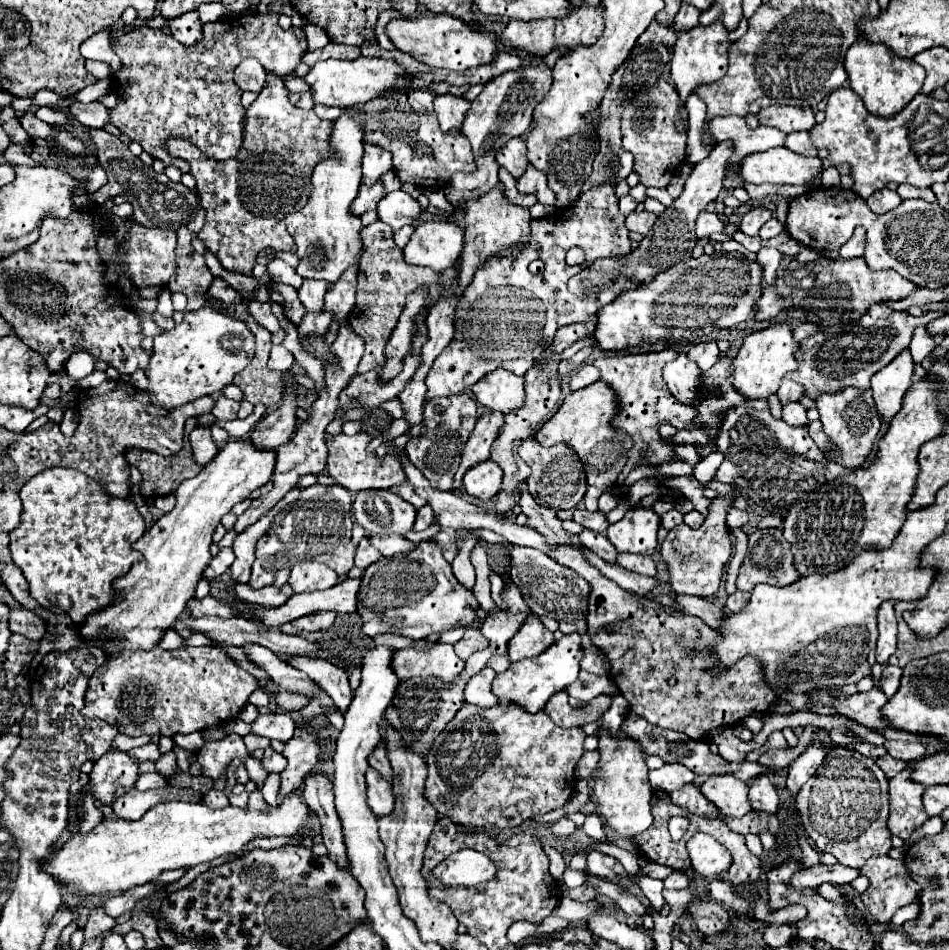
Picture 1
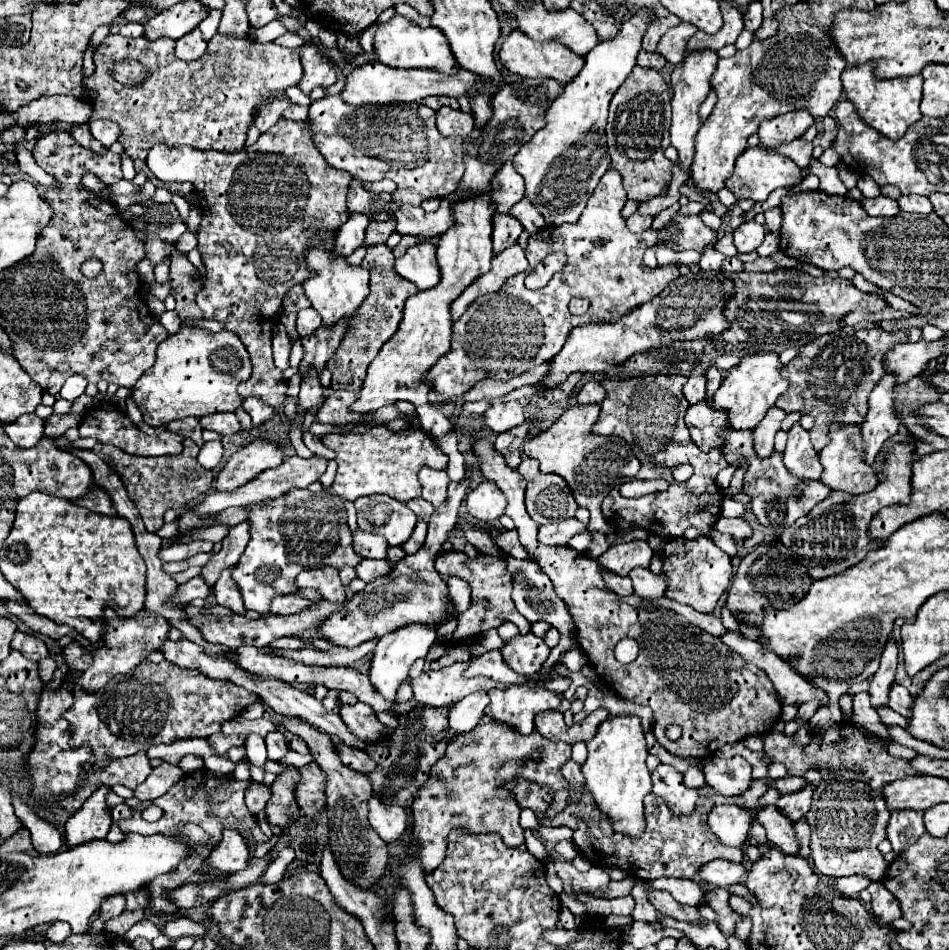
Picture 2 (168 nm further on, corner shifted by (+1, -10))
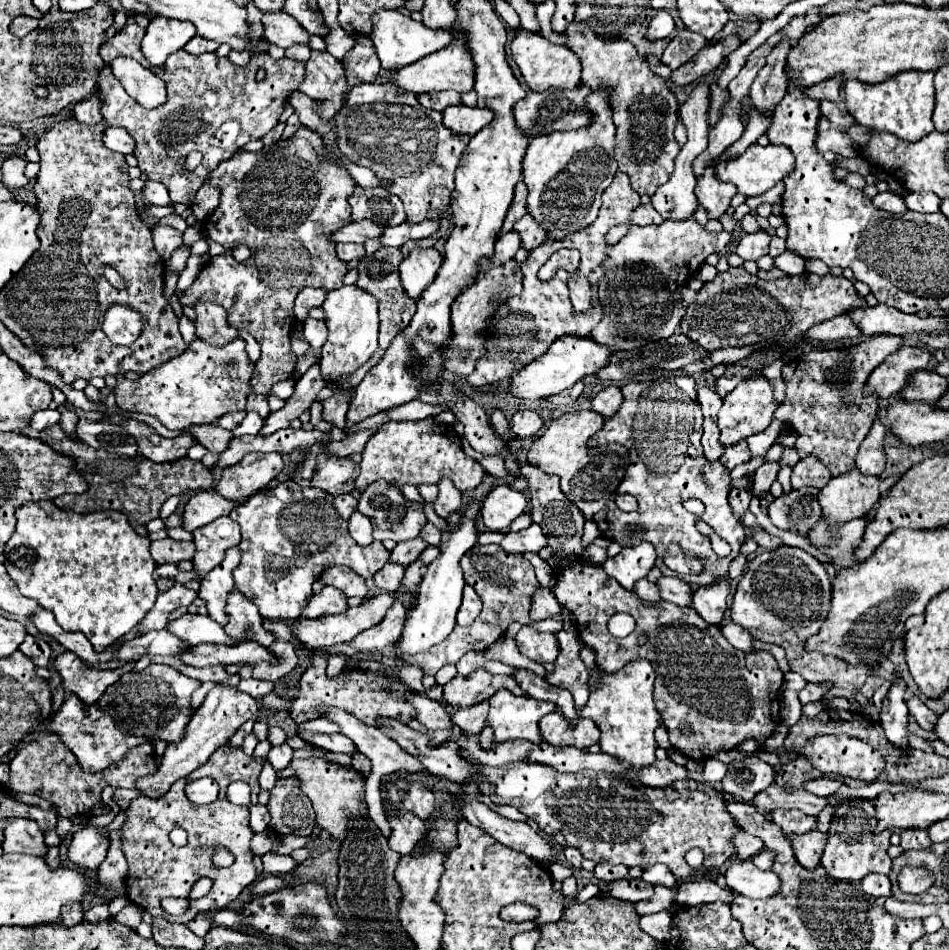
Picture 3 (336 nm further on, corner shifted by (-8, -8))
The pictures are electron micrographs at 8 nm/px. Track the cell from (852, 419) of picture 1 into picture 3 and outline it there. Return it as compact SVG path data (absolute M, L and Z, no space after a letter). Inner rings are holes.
M858 469L828 481L818 493L822 517L828 525L844 525L846 521L866 517L880 499L878 477L866 477Z

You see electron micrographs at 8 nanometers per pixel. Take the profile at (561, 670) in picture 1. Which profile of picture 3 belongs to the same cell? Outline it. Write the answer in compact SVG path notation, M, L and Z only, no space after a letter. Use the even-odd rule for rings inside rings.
M502 689L490 699L488 723L494 729L494 741L514 741L524 739L532 743L542 743L538 721L540 717L556 711L556 705L538 701L532 697L516 697Z

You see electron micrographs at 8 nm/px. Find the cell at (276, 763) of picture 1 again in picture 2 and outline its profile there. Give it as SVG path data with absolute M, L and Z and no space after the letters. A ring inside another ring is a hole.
M251 781L249 787L245 789L245 803L247 803L247 807L249 807L249 811L251 811L253 815L257 815L259 811L263 811L263 807L265 807L269 795L271 795L269 787L271 787L271 785Z

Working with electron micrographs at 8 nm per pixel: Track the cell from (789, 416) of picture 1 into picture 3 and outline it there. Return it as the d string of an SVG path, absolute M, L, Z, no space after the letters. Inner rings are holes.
M806 457L798 461L798 465L792 469L792 487L802 489L802 487L814 487L822 489L830 481L830 471L816 459L816 457Z

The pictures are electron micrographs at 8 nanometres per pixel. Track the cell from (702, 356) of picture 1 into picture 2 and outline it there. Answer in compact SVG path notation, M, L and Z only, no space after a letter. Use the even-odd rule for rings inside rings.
M691 373L689 375L689 381L683 387L683 393L685 393L685 397L687 397L689 403L697 403L697 401L701 401L701 399L707 397L705 383L707 383L707 377L703 373Z

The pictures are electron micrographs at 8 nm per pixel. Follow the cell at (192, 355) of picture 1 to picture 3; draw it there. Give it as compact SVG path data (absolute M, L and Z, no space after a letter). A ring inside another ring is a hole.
M202 339L190 343L188 351L166 361L158 369L140 375L136 381L118 379L114 387L116 405L128 413L154 415L168 429L184 431L190 425L214 423L218 417L230 411L242 411L246 407L246 395L250 391L250 377L254 365L248 361L246 343L236 339L222 347L212 347Z

